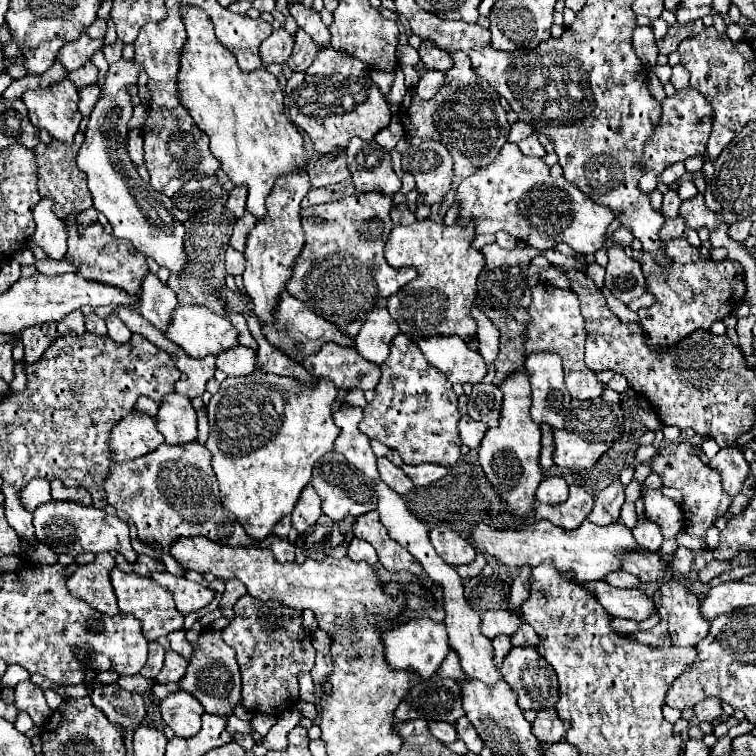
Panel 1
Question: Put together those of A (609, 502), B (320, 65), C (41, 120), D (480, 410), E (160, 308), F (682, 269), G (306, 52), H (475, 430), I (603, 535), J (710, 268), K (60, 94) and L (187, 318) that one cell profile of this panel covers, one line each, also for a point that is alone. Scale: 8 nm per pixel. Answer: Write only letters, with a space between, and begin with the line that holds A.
A
B
C K
D
E
F J
G
H
I
L

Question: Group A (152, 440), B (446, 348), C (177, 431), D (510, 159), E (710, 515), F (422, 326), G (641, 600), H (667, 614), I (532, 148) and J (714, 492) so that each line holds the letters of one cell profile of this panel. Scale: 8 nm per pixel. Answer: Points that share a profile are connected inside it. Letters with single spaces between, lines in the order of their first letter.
A
B
C
D
E J
F
G
H
I

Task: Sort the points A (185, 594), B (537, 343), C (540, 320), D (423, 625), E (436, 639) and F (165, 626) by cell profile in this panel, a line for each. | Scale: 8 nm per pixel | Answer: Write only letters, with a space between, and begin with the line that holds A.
A
B C
D E
F

